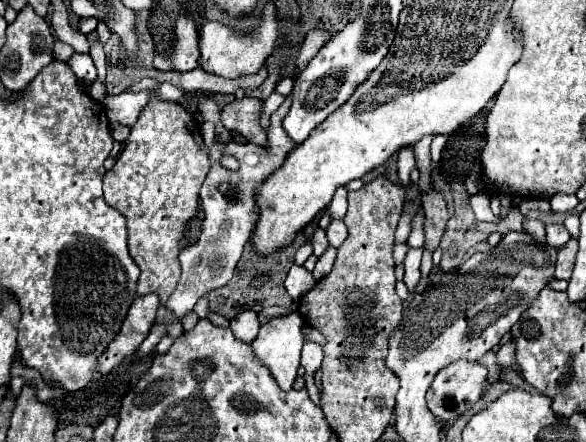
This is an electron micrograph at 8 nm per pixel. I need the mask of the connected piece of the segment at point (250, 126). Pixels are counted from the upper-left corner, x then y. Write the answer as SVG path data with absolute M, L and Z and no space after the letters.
M243 97L231 103L231 121L223 121L229 131L241 133L249 143L259 147L267 145L267 129L261 125L263 99Z

